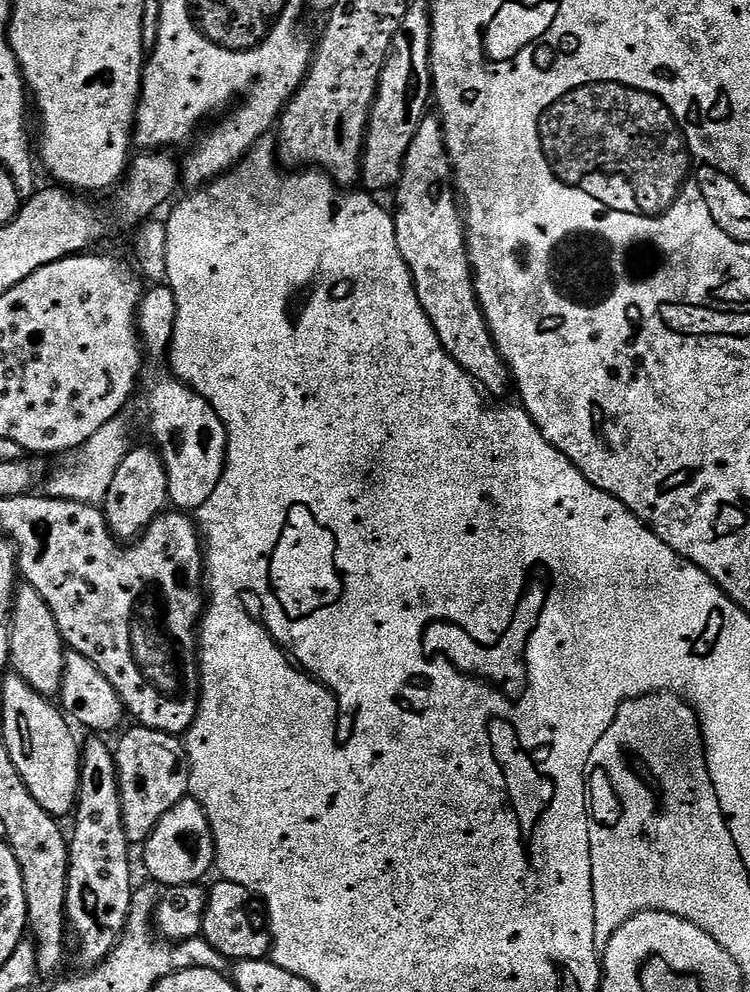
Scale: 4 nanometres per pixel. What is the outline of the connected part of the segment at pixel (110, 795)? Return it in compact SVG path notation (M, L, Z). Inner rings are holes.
M92 738L89 744L85 743L82 748L82 755L80 757L80 794L76 798L76 807L74 809L74 821L76 825L73 826L72 832L70 828L70 843L68 846L68 893L66 894L66 902L68 907L66 915L71 931L74 933L74 940L80 943L80 960L85 965L85 969L91 970L100 964L106 957L116 949L116 945L120 943L120 935L124 932L124 927L128 924L128 915L132 909L132 893L134 891L134 883L132 884L132 860L128 857L130 845L126 838L126 830L122 822L122 802L120 801L120 775L116 769L116 753L110 747L104 738Z

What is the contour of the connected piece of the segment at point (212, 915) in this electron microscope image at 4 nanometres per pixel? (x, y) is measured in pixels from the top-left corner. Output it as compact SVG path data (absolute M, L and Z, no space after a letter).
M217 879L216 885L208 888L208 905L204 915L204 931L202 937L217 952L224 955L229 962L241 960L267 960L272 950L272 930L268 926L268 918L257 893L251 892L238 882Z

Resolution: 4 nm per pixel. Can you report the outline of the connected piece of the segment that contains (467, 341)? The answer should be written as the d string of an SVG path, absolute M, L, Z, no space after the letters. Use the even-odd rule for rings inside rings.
M435 115L425 116L418 126L418 134L414 134L410 150L406 150L402 178L394 195L398 250L412 271L422 310L426 310L446 354L469 372L489 397L502 395L510 388L508 363L500 357L476 297L476 282L468 260L466 220L454 183L452 162L448 159L444 126Z

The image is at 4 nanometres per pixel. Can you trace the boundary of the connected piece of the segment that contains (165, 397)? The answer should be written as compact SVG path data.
M167 379L153 386L148 396L148 416L152 419L152 436L157 440L155 443L164 457L164 467L168 470L169 501L177 509L192 514L202 506L202 502L206 502L206 498L210 498L210 494L214 494L222 478L224 462L228 459L228 435L206 398L202 398L194 389L187 388L180 380Z

